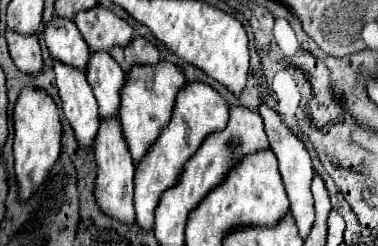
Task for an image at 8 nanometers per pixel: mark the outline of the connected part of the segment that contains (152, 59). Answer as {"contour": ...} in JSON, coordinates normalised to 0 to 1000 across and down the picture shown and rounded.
{"contour":[[[357,150],[347,159],[347,175],[336,191],[325,191],[325,215],[331,215],[331,272],[347,272],[347,264],[410,264],[426,248],[421,232],[421,199],[378,159],[378,150]]]}

